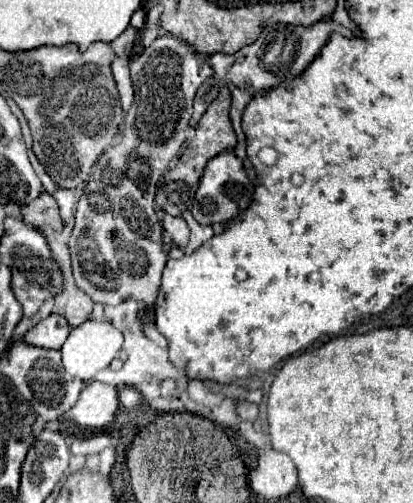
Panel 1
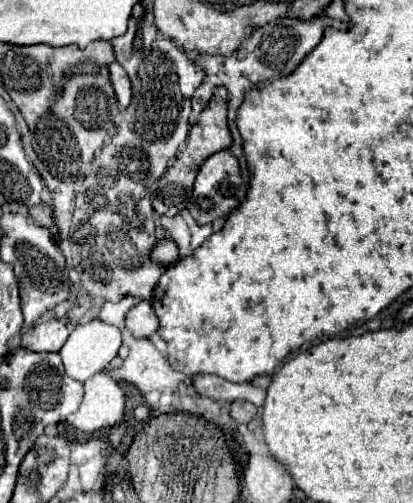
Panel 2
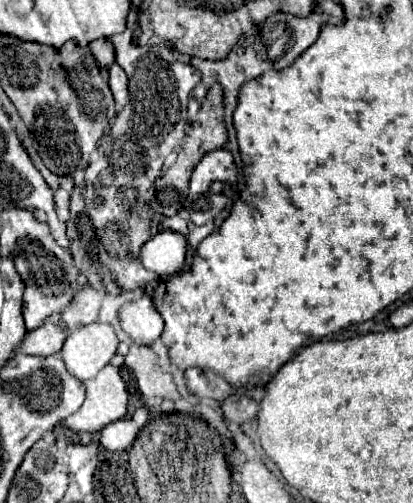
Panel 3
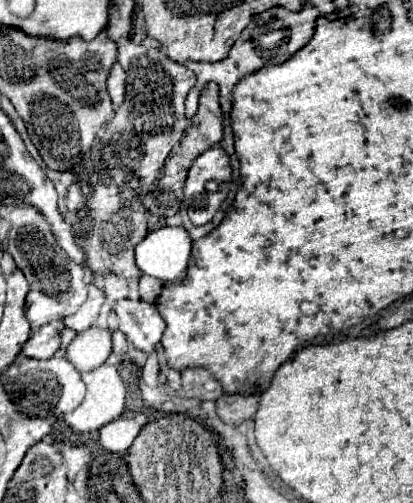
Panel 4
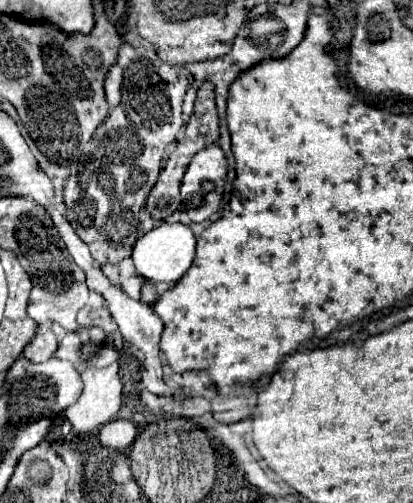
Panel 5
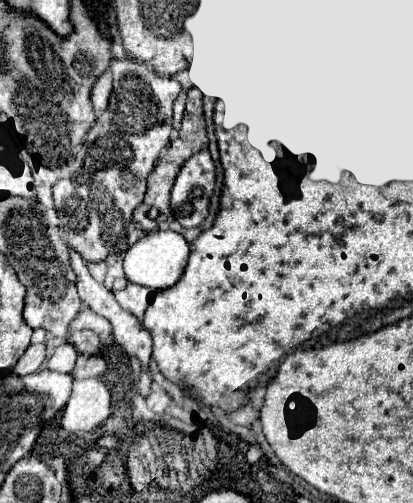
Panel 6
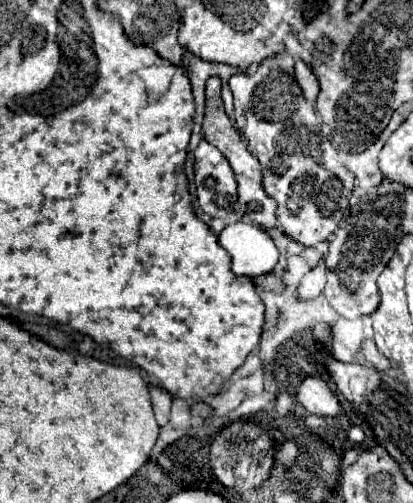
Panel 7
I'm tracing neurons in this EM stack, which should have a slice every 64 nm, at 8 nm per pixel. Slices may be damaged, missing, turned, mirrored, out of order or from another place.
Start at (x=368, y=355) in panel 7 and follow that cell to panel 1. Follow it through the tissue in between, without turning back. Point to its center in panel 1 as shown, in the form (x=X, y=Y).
(x=53, y=332)

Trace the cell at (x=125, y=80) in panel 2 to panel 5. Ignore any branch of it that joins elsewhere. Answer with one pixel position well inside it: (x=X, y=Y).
(x=113, y=84)

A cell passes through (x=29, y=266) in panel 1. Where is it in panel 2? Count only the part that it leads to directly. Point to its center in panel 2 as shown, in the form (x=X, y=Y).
(x=43, y=271)

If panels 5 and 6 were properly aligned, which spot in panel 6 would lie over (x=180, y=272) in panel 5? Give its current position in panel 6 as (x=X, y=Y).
(x=172, y=281)

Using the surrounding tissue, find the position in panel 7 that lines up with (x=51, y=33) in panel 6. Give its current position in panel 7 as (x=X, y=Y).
(x=353, y=24)

